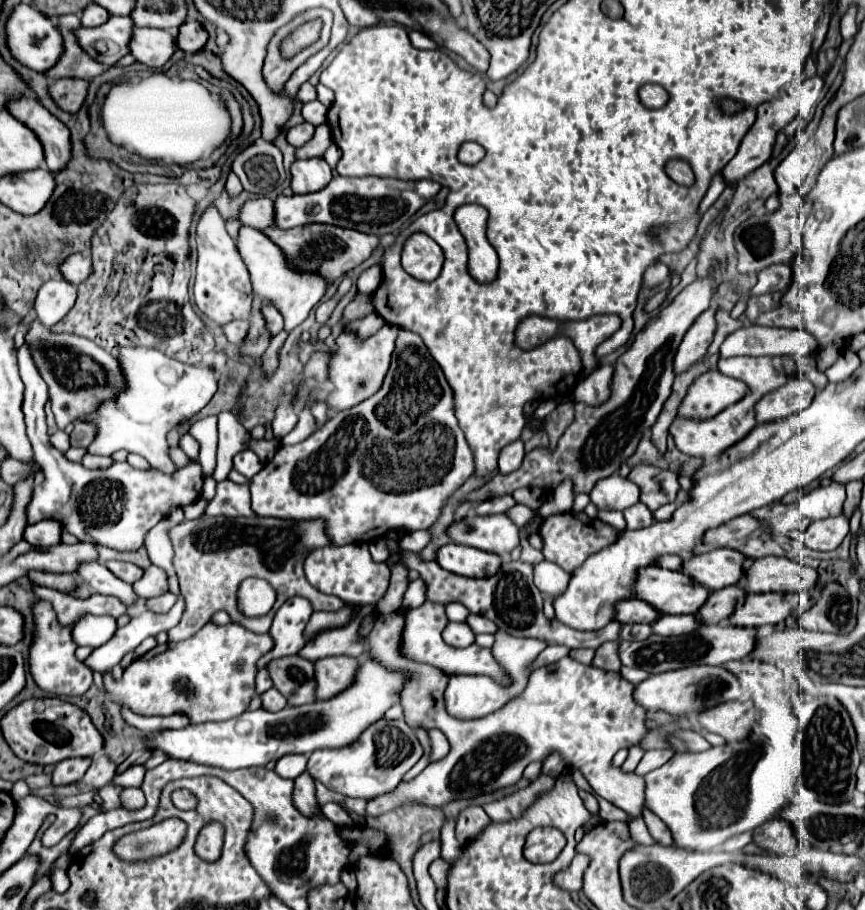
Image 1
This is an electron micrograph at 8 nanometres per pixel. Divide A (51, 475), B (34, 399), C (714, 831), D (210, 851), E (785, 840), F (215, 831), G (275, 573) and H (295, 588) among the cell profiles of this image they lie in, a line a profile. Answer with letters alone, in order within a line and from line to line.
A B
C
D F
E
G H

